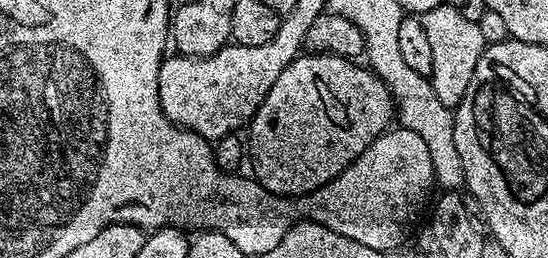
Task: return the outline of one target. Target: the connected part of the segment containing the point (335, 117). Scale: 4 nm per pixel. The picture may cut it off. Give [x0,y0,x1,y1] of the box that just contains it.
[249,51,393,198]

